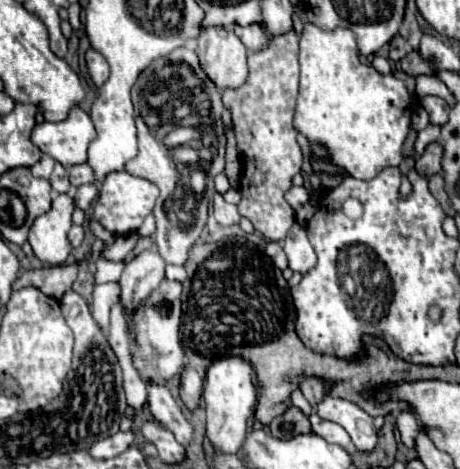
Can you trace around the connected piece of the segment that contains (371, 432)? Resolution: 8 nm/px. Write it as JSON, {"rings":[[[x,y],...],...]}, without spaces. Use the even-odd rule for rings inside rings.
{"rings":[[[324,395],[316,411],[322,419],[342,425],[350,435],[356,451],[374,451],[378,443],[378,429],[374,427],[374,419],[368,413],[364,413],[358,405],[346,399],[334,399],[330,395]]]}

